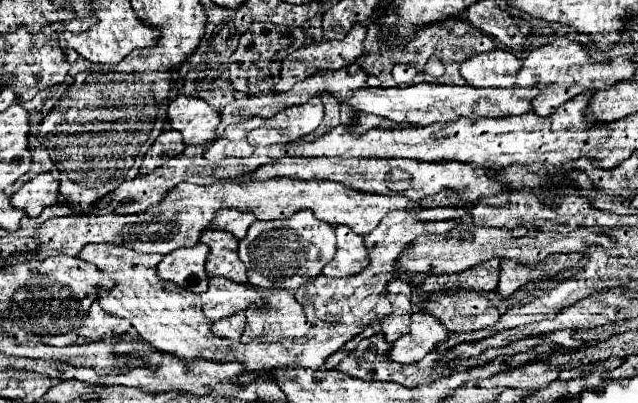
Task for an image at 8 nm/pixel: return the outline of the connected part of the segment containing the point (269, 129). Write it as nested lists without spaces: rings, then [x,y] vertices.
[[[315,95],[303,105],[291,105],[271,119],[265,121],[263,127],[249,131],[247,139],[251,145],[275,145],[275,143],[291,143],[299,137],[315,131],[323,121],[323,103],[321,97]]]

